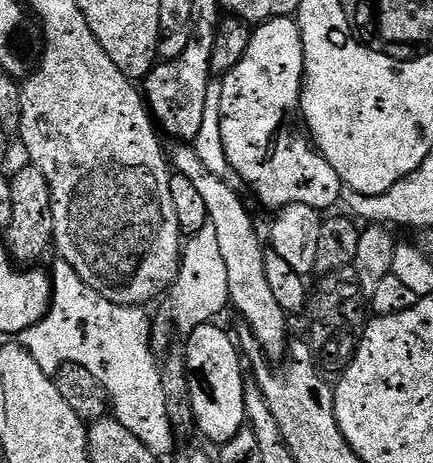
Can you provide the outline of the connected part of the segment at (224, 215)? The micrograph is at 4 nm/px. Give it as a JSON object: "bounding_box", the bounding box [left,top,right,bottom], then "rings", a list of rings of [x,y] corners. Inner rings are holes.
{"bounding_box":[172,143,290,362],"rings":[[[182,143],[177,146],[174,157],[172,153],[172,169],[174,173],[182,173],[192,183],[196,183],[196,191],[200,191],[200,196],[204,198],[204,207],[208,207],[209,222],[216,227],[217,238],[221,246],[222,258],[225,260],[225,266],[228,267],[228,291],[230,292],[229,304],[235,309],[244,320],[250,324],[250,329],[254,332],[254,337],[258,340],[258,345],[271,357],[271,362],[278,361],[288,353],[288,342],[290,337],[290,325],[288,315],[284,307],[276,301],[276,295],[272,292],[272,286],[268,283],[268,271],[266,270],[267,250],[264,248],[264,241],[258,238],[258,229],[254,226],[254,221],[250,218],[250,213],[246,210],[244,202],[238,198],[238,193],[229,185],[230,181],[208,173],[197,157],[197,151],[189,144]]]}

